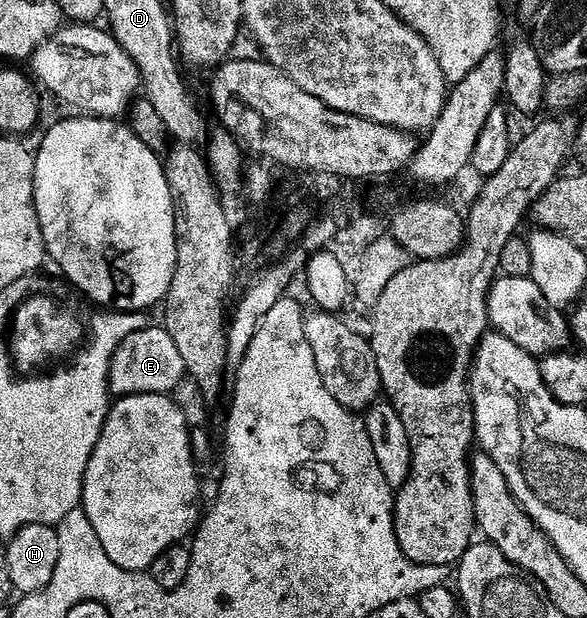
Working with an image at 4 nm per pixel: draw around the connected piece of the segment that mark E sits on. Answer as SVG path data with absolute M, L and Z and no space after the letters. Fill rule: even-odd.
M149 325L146 329L130 333L130 337L126 337L118 345L110 365L108 386L111 387L113 396L116 397L125 395L171 396L173 394L172 390L180 382L185 382L185 379L186 372L184 370L184 362L182 361L182 353L178 353L178 345L174 345L174 337L170 337L170 333L162 325Z

